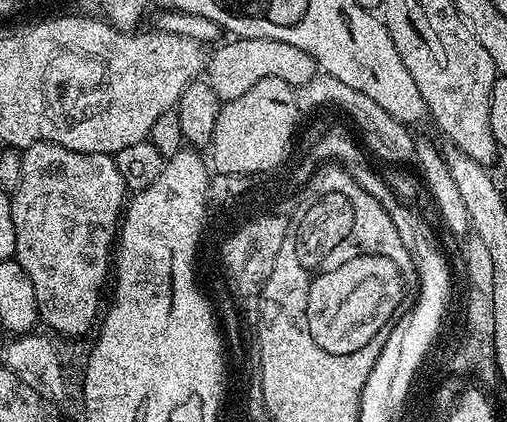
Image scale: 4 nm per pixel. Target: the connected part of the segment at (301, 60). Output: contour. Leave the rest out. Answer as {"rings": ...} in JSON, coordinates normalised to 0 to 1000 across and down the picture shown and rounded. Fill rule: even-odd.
{"rings":[[[473,92],[469,107],[473,130],[448,130],[434,121],[428,130],[412,128],[406,140],[406,192],[444,244],[462,239],[462,230],[477,230],[477,220],[485,220],[485,211],[493,211],[507,192],[517,192],[517,182],[556,182],[556,192],[586,209],[611,194],[627,173],[623,147],[596,116],[564,97]]]}

